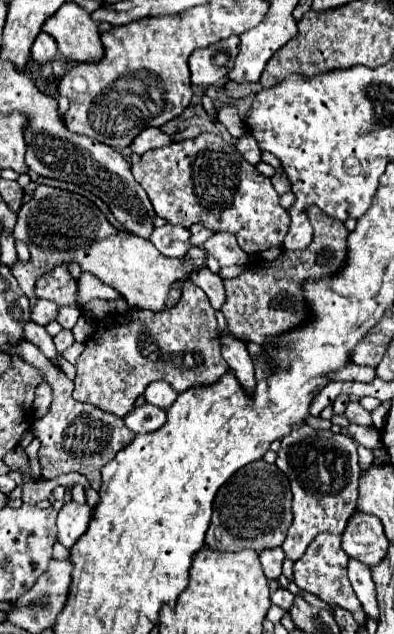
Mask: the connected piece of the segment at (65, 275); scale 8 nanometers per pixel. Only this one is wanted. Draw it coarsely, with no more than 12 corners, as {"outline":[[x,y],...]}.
{"outline":[[57,265],[35,283],[35,297],[59,307],[77,303],[77,281]]}

